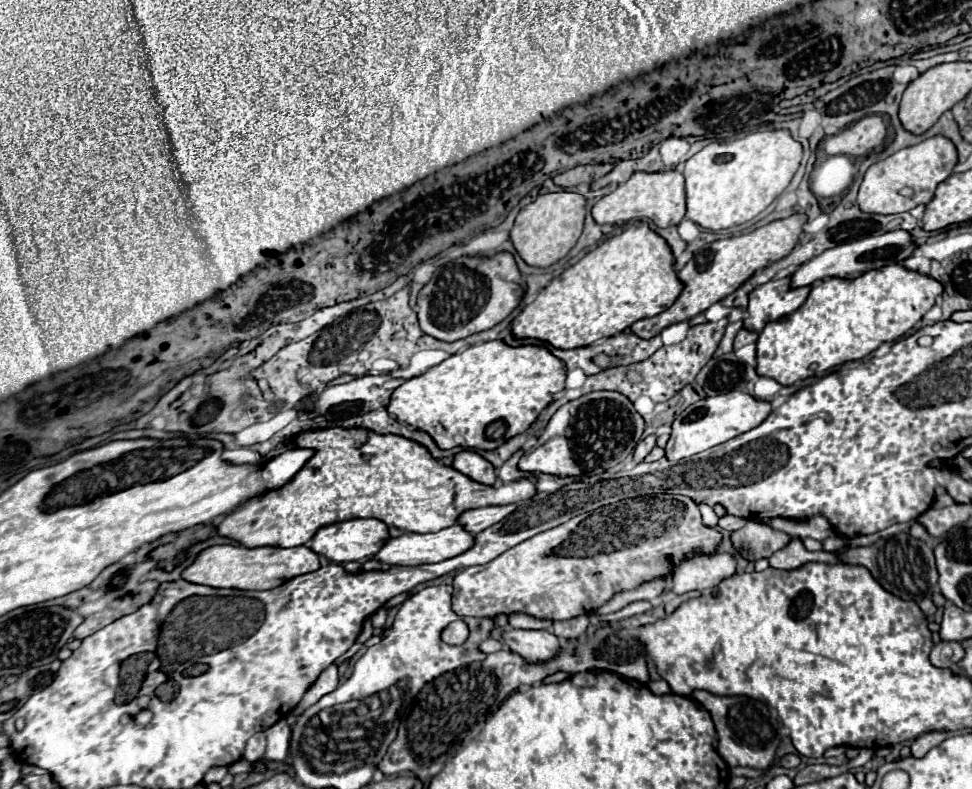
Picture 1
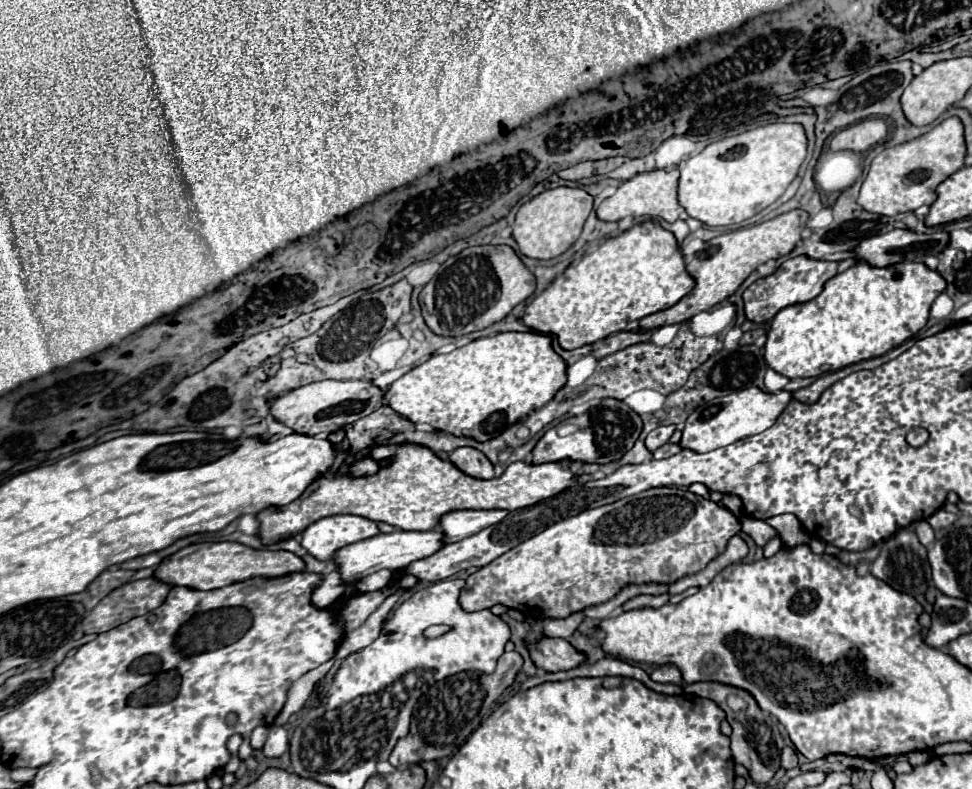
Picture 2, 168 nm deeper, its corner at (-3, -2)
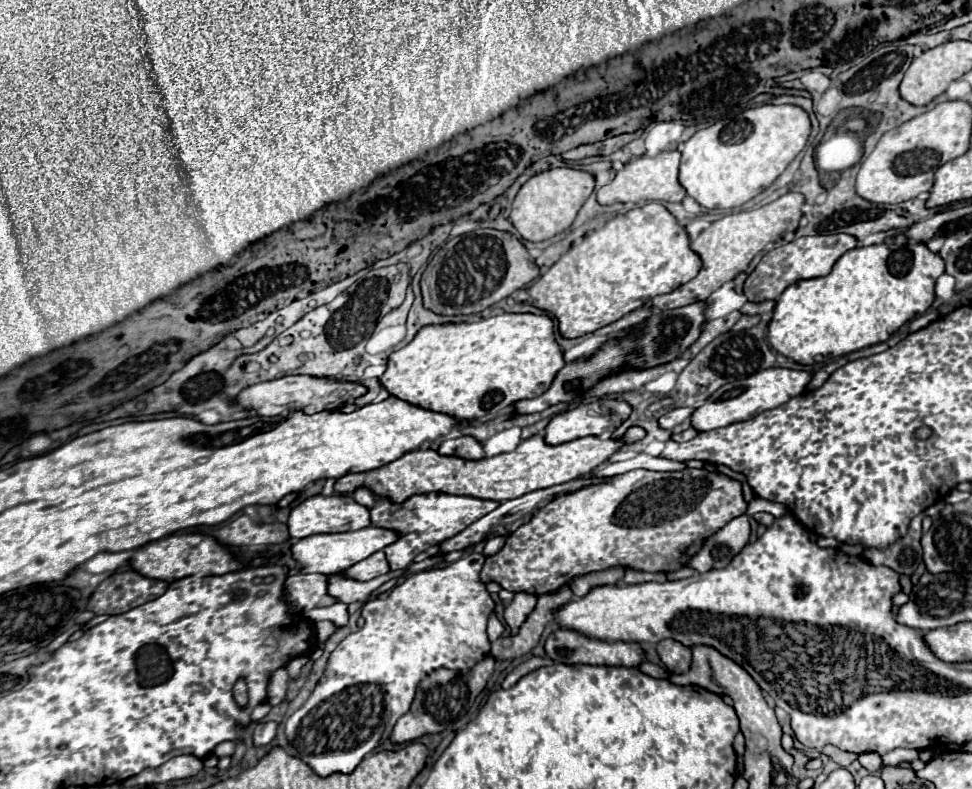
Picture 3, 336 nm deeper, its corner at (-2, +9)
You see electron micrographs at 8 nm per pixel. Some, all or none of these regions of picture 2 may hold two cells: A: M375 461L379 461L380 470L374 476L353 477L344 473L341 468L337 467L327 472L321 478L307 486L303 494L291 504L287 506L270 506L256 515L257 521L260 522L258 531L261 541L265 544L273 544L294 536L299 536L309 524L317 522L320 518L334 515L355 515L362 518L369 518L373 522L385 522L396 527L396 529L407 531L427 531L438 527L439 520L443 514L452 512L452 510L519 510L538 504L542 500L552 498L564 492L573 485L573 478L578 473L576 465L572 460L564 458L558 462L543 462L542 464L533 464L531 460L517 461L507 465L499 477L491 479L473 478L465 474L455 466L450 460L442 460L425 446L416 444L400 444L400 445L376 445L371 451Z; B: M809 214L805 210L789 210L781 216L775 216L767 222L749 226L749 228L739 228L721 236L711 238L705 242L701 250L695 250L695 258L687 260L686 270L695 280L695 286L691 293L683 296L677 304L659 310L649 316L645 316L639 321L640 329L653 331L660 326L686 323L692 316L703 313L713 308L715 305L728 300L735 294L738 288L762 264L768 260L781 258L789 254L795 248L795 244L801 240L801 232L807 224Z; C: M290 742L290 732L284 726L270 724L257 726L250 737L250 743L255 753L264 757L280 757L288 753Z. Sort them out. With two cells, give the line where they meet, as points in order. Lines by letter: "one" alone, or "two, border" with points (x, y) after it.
A: one
B: one
C: two, border (269, 726), (266, 739), (260, 752)

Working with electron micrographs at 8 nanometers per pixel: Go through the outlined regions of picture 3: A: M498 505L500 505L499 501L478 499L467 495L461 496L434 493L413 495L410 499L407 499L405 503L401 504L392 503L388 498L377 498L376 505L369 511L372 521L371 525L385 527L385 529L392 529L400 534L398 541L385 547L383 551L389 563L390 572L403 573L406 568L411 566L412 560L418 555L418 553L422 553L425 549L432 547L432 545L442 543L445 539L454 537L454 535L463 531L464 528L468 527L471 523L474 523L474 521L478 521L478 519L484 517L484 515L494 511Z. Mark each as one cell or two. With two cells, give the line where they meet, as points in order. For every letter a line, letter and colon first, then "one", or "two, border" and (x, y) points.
A: one

